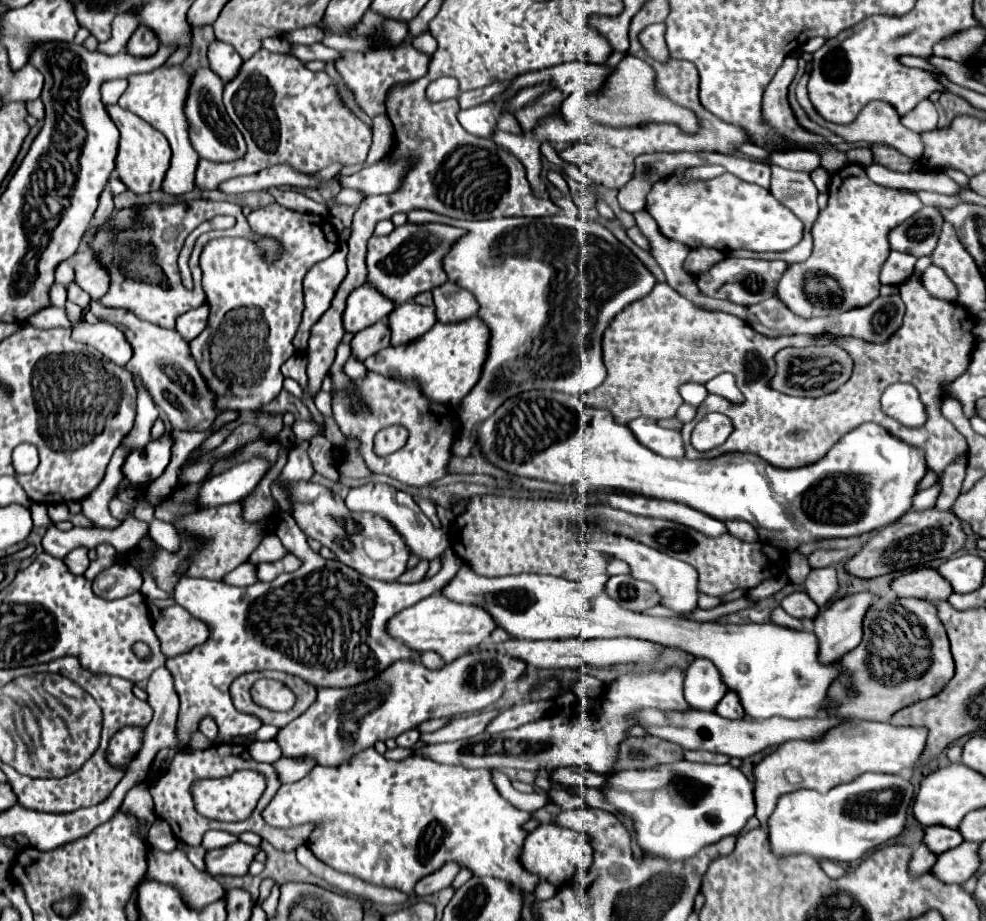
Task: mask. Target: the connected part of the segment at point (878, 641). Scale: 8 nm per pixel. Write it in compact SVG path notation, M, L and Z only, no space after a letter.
M877 598L877 604L873 604L865 616L861 644L845 654L841 662L849 670L849 680L859 692L849 700L845 688L847 676L829 688L829 696L839 702L833 714L845 720L889 722L901 708L939 694L953 678L955 670L949 640L935 604L915 598Z

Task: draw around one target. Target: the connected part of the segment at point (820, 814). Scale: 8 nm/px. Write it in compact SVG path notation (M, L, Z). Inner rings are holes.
M861 774L849 784L839 784L829 792L821 794L817 790L795 790L781 796L775 812L769 818L769 840L777 856L783 854L809 854L817 860L829 858L835 862L855 862L871 848L885 844L887 840L899 836L905 828L907 808L913 798L913 784L895 774Z

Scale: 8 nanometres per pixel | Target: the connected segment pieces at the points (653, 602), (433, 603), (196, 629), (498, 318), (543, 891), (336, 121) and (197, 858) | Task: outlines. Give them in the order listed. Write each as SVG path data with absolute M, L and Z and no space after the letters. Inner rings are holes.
M627 574L611 576L605 590L619 606L633 612L645 612L647 608L661 604L661 596L649 582L641 582L641 580L627 582Z
M443 594L427 596L425 600L419 600L411 608L401 610L391 622L389 622L389 634L401 640L405 646L413 650L433 650L445 662L453 662L455 658L463 656L471 648L479 646L483 640L489 640L491 632L497 628L493 616L475 604L457 604L445 598Z
M175 604L163 610L163 616L155 622L155 634L161 642L161 652L165 658L173 658L203 644L209 636L209 630L207 624Z
M447 216L447 222L451 222L453 226L465 228L467 234L463 236L461 242L457 242L449 256L445 256L445 272L449 276L451 282L467 288L469 292L475 294L477 302L479 302L479 312L477 316L481 316L487 326L491 328L491 350L489 350L489 360L485 362L485 372L481 374L481 380L477 382L477 388L473 388L473 392L469 392L469 396L465 396L463 406L459 410L459 438L453 444L453 454L457 458L467 458L469 454L469 436L473 432L473 428L477 428L483 420L487 420L489 414L493 414L509 396L515 396L519 392L525 390L557 390L557 392L565 392L565 394L575 394L581 396L593 388L597 388L607 372L605 372L605 364L601 358L601 340L603 340L603 332L605 328L611 324L611 320L623 310L627 308L631 302L641 300L643 296L647 296L653 286L655 286L655 278L653 274L633 256L633 252L623 246L605 226L601 226L599 222L591 222L591 220L579 220L579 218L567 218L567 216L549 216L549 218L491 218L491 220L455 220Z
M543 878L541 879L542 882L540 882L537 885L537 888L535 888L534 896L538 900L547 900L552 898L556 894L560 886L555 886L555 884L551 884L551 882L543 880Z
M269 50L251 56L243 62L241 76L225 84L223 104L247 143L247 154L237 164L201 160L197 168L197 188L201 190L217 190L229 178L257 174L276 164L289 164L305 174L315 174L333 162L363 164L371 146L371 128L343 104L333 78L307 70L295 56ZM235 108L241 108L241 116L257 116L257 132L247 130Z
M199 846L199 848L185 848L187 850L187 856L189 856L189 860L199 868L199 870L207 870L205 868L205 848L203 846Z

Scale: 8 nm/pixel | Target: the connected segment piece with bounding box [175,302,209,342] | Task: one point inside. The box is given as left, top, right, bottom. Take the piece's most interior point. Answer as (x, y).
(191, 324)

